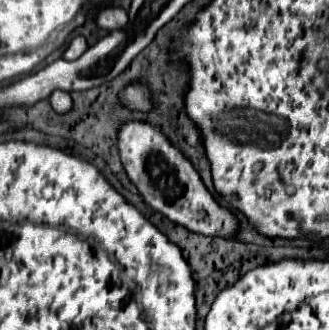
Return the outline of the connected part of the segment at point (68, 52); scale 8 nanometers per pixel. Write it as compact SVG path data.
M75 36L75 38L69 42L69 46L65 48L63 58L65 58L65 60L77 60L85 50L87 50L85 38L83 38L83 36Z

